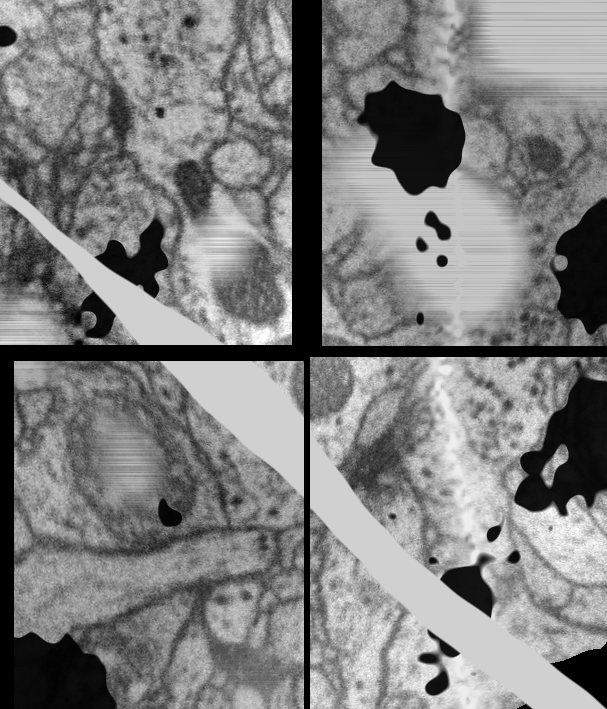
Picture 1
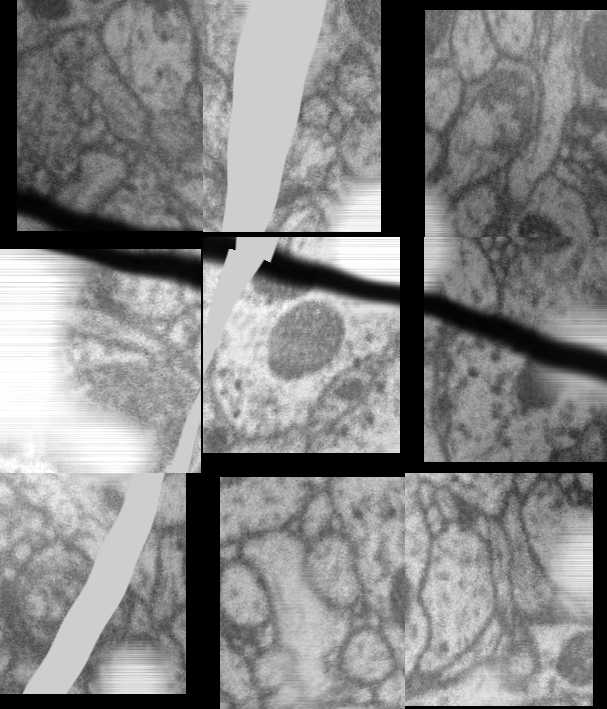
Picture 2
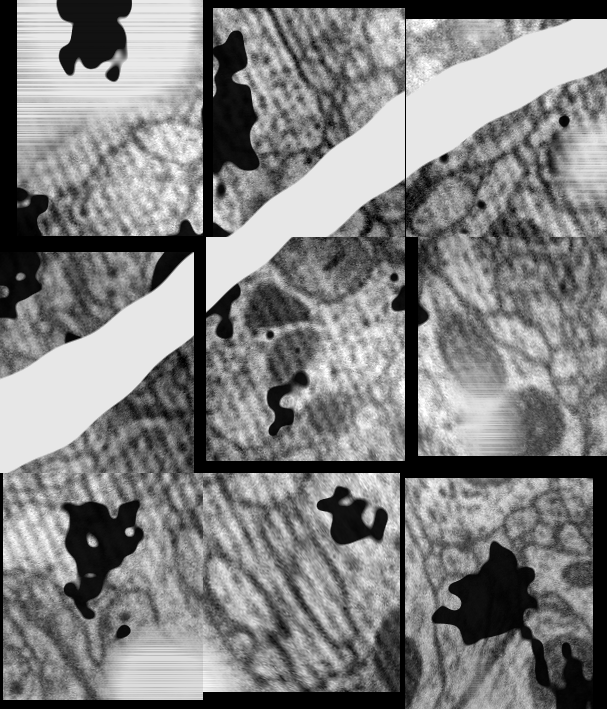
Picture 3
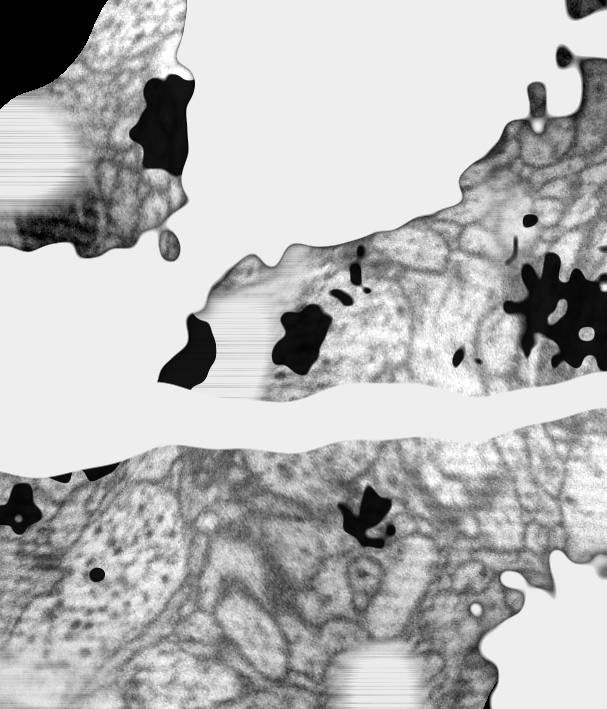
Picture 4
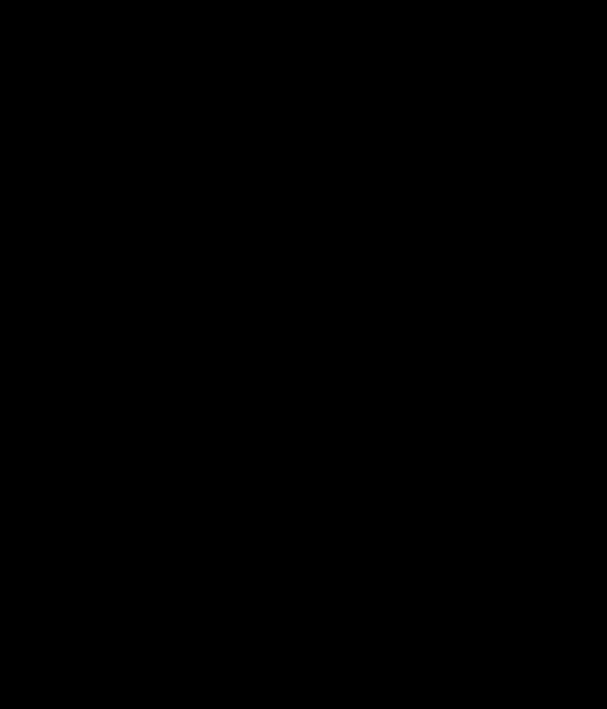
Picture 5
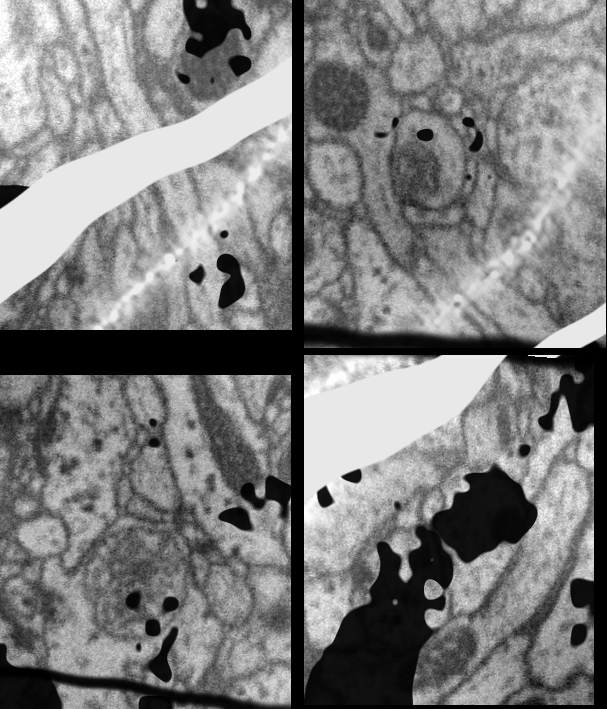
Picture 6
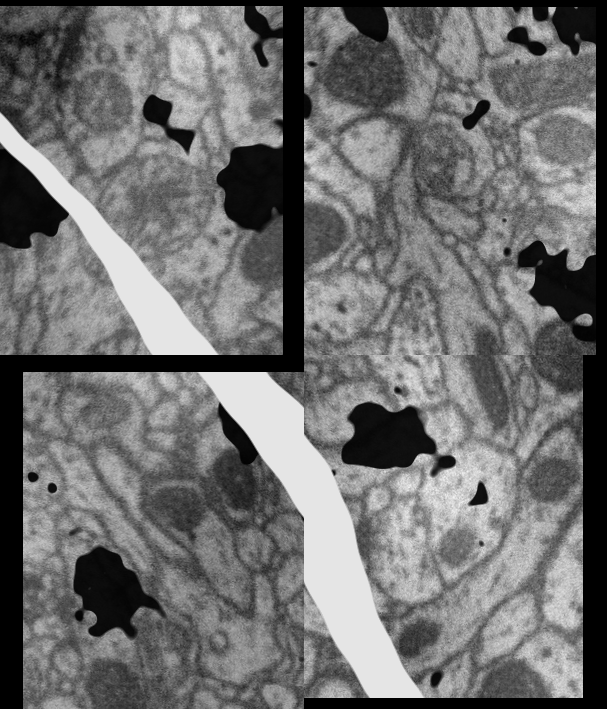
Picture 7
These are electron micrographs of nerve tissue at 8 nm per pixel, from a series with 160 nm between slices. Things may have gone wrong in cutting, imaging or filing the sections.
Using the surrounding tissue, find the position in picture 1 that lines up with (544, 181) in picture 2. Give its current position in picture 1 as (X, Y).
(560, 114)

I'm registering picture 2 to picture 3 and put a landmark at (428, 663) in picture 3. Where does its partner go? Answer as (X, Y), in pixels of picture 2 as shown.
(424, 589)

